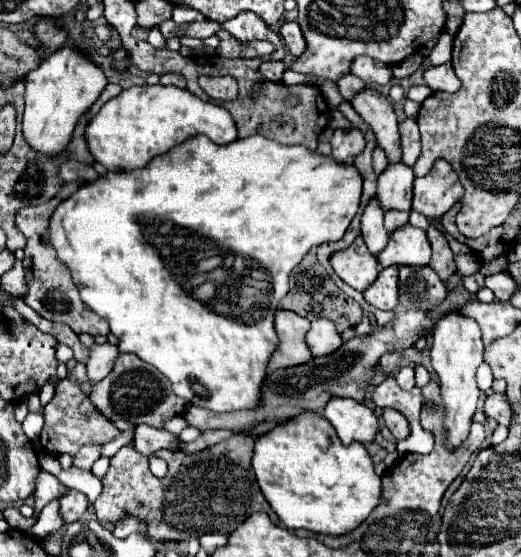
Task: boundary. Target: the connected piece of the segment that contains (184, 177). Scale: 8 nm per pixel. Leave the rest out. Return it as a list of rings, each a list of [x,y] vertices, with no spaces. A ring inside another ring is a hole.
[[[255,134],[255,136],[249,136],[249,138],[239,138],[231,144],[225,144],[225,146],[219,146],[219,144],[213,144],[209,138],[205,135],[195,136],[187,138],[187,142],[181,142],[177,144],[175,148],[171,148],[167,154],[161,154],[161,156],[155,156],[147,166],[143,168],[135,168],[135,170],[119,170],[119,172],[105,172],[103,176],[97,176],[97,180],[93,182],[85,182],[83,186],[77,188],[75,194],[71,194],[69,198],[61,200],[59,206],[55,208],[51,220],[49,220],[49,226],[47,226],[47,232],[43,236],[43,242],[49,242],[55,252],[57,252],[57,258],[69,268],[71,272],[71,278],[75,282],[75,286],[79,288],[81,292],[81,300],[95,312],[99,314],[101,318],[105,318],[111,326],[111,332],[117,336],[119,340],[119,350],[121,352],[131,352],[131,354],[137,354],[141,360],[153,364],[159,372],[163,372],[171,384],[173,384],[173,390],[177,396],[189,400],[191,404],[197,404],[197,406],[203,406],[203,408],[209,408],[213,412],[231,412],[231,410],[249,410],[253,406],[259,406],[259,388],[261,388],[261,382],[267,374],[267,358],[271,356],[271,350],[275,350],[277,346],[277,334],[273,330],[273,312],[279,304],[279,300],[287,294],[289,290],[289,274],[291,270],[303,260],[303,256],[309,252],[311,246],[319,246],[323,242],[331,242],[331,240],[339,240],[349,222],[353,220],[357,208],[359,208],[359,198],[361,198],[361,176],[359,172],[355,170],[353,164],[339,164],[335,162],[333,158],[329,156],[321,156],[317,152],[309,152],[305,146],[283,146],[275,140],[269,140],[261,134]],[[145,230],[151,230],[151,234],[155,230],[191,230],[199,236],[205,238],[205,246],[207,246],[207,258],[213,254],[217,256],[227,256],[227,254],[241,254],[241,256],[249,256],[253,260],[257,260],[259,266],[263,266],[263,272],[267,272],[269,276],[269,296],[271,296],[271,306],[267,308],[267,314],[265,314],[265,320],[259,320],[251,326],[235,320],[235,318],[229,318],[229,316],[221,316],[221,314],[215,314],[211,308],[207,308],[205,304],[201,304],[197,298],[189,296],[171,276],[171,272],[165,268],[163,264],[163,258],[161,254],[157,252],[159,246],[155,248],[153,242],[147,240],[147,234]],[[199,382],[201,386],[205,386],[207,390],[207,396],[197,396],[195,390],[193,390],[193,384]]]

